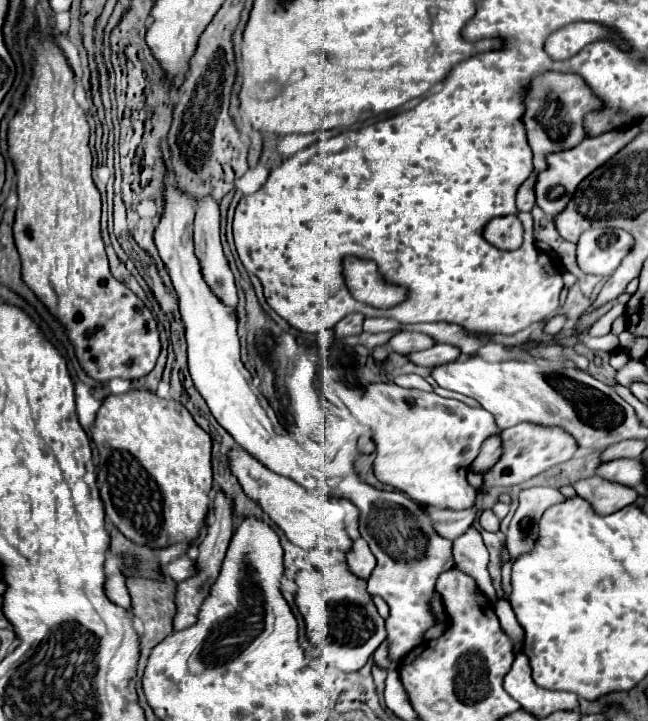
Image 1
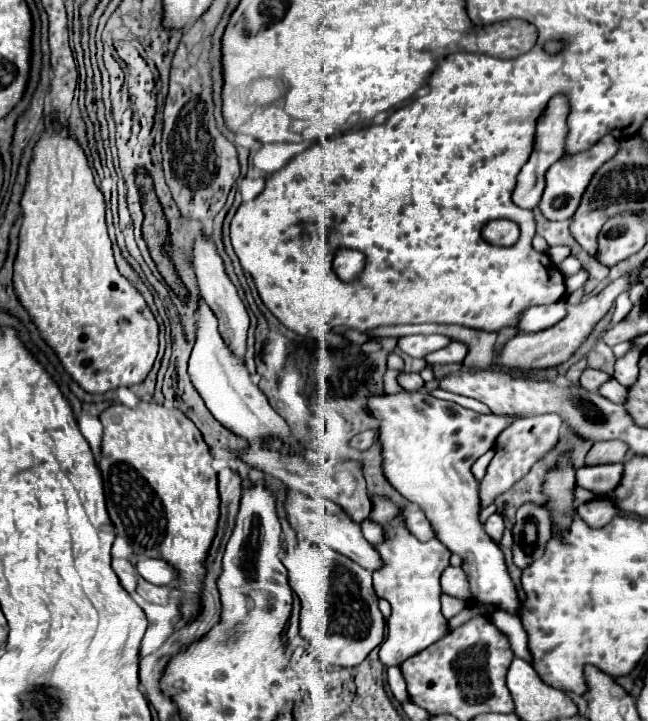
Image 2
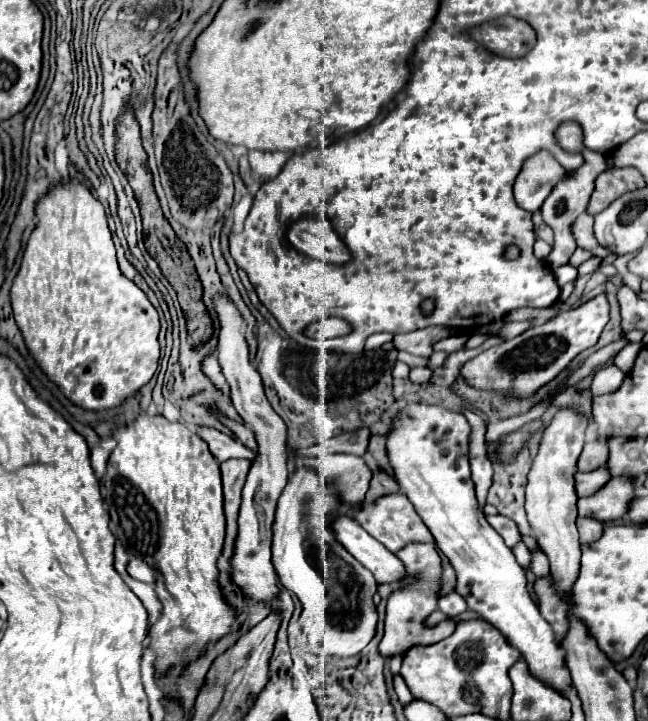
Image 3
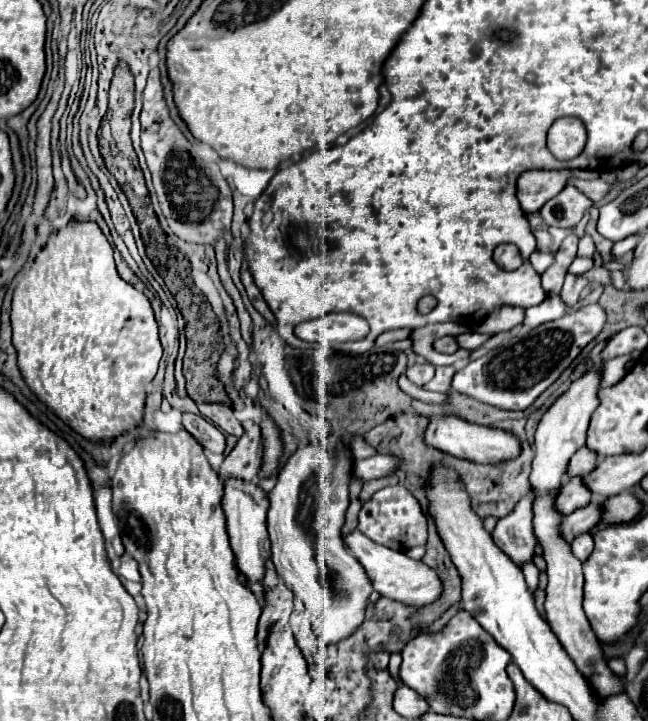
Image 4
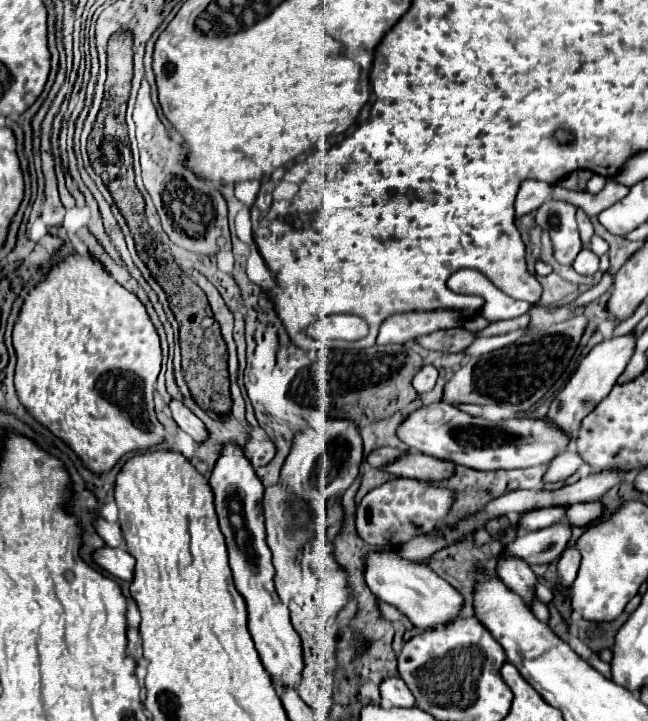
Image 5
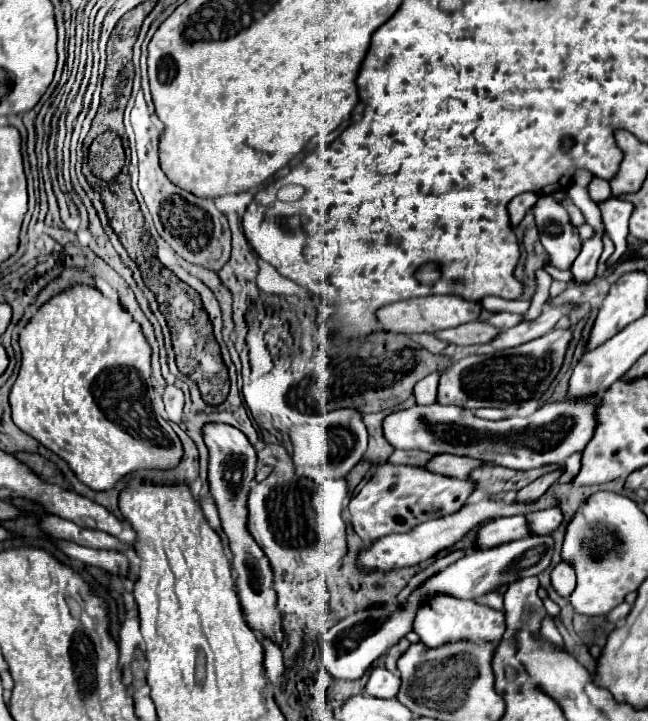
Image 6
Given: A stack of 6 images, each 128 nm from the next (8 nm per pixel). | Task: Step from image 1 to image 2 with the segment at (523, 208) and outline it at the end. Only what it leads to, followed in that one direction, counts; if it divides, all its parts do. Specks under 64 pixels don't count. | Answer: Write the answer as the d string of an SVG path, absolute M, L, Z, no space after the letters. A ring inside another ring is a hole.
M556 94L546 110L542 112L542 116L538 118L536 122L536 136L534 136L534 150L532 150L532 156L530 160L524 164L520 176L518 176L518 184L514 188L514 194L512 194L512 200L516 206L520 208L526 208L526 210L532 210L538 206L540 202L540 196L544 192L544 174L546 170L564 156L564 146L566 146L566 136L568 136L568 124L566 124L566 116L568 116L568 98L564 94Z

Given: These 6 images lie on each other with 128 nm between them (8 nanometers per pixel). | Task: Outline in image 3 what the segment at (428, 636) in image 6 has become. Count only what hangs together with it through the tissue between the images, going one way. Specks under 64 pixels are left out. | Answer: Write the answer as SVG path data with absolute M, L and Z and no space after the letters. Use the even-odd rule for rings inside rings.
M338 514L330 524L336 540L364 566L368 568L378 584L400 582L406 572L400 560L374 540L354 518Z

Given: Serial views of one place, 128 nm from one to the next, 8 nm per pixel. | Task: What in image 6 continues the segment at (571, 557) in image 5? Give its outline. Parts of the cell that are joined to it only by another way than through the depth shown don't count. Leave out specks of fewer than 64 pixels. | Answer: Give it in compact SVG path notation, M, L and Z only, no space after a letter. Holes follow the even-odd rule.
M560 562L554 570L552 570L552 586L556 588L556 592L560 596L570 596L570 592L576 586L576 574L574 574L574 566L570 562Z

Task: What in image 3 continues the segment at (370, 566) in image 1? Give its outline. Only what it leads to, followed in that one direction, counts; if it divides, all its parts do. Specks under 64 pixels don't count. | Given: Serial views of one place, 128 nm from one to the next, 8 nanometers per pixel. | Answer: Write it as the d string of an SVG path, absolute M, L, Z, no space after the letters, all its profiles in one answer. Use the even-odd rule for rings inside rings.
M388 494L382 496L380 500L376 500L374 506L366 506L364 512L358 512L356 522L360 522L360 526L378 542L382 542L390 552L396 552L400 548L404 548L408 542L434 542L430 530L426 528L426 524L422 522L422 518L416 514L412 502L404 496L404 494Z

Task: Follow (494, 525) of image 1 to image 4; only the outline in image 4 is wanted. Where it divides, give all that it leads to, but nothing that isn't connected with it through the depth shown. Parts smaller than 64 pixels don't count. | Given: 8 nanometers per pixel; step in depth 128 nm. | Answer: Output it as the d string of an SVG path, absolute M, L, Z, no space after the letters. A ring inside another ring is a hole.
M532 498L520 500L514 512L500 518L492 536L518 566L532 560L536 550L536 536L532 536Z

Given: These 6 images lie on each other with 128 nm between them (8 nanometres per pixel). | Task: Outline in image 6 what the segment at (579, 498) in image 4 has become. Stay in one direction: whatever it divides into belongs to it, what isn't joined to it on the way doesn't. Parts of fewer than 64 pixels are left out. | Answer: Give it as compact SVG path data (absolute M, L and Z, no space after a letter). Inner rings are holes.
M524 514L520 516L508 516L508 518L496 518L488 524L484 524L478 532L478 546L498 546L504 542L512 542L518 538L524 538L530 534L528 518Z

